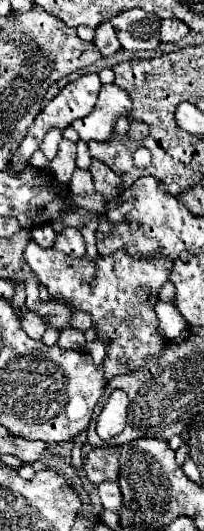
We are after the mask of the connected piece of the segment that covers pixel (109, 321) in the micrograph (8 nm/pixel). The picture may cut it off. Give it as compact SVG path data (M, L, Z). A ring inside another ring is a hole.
M29 239L25 247L25 263L49 289L51 297L63 297L75 309L89 311L93 315L93 325L99 329L99 337L111 339L109 355L103 363L107 379L119 373L131 373L139 369L147 357L161 355L165 339L157 333L159 321L153 305L157 303L159 287L169 281L169 269L173 269L167 257L135 259L117 251L115 255L99 257L93 263L87 257L71 259L61 251L41 249L35 239Z

